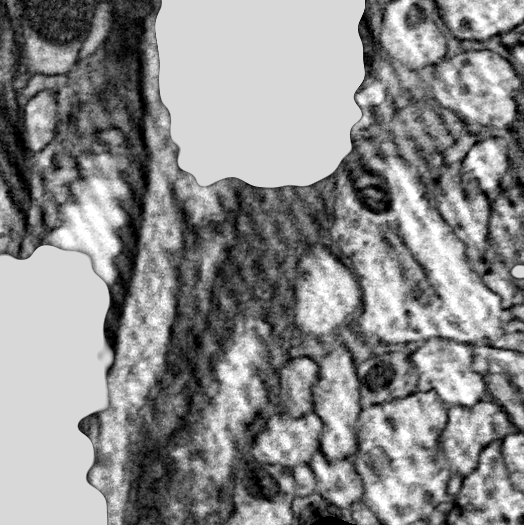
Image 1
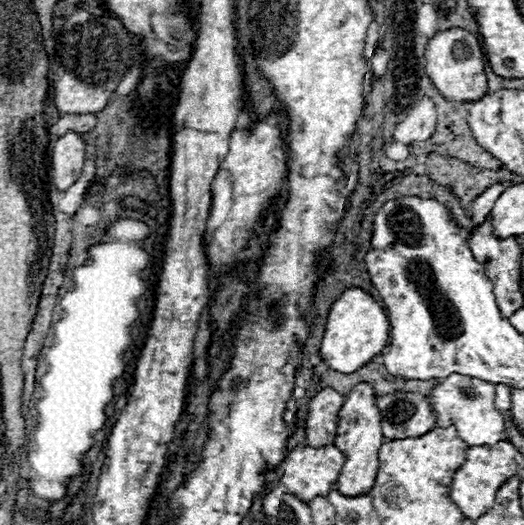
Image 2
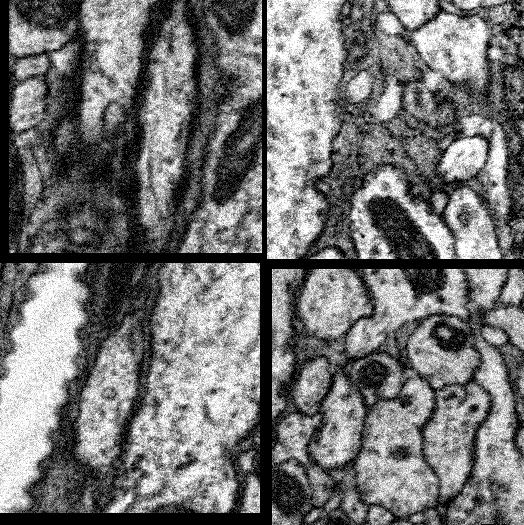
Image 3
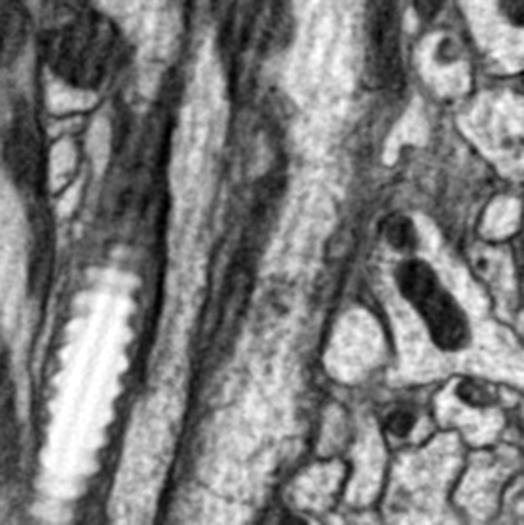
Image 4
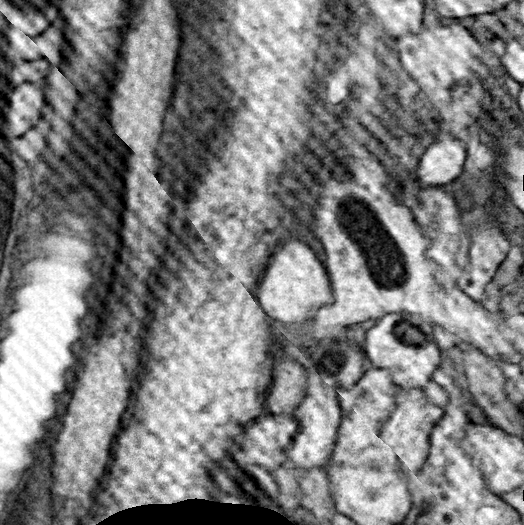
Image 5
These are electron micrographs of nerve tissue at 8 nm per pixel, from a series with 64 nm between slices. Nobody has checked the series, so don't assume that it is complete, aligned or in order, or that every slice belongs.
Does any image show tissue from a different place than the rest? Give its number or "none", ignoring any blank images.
none

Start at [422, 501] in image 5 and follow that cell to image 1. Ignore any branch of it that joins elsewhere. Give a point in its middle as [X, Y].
[472, 430]

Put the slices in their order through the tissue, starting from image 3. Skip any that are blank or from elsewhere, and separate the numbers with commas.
3, 5, 4, 2, 1

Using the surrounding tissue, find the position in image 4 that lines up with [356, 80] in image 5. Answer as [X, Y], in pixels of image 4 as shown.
[410, 143]

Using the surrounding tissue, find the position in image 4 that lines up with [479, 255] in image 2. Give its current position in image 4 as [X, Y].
[473, 257]

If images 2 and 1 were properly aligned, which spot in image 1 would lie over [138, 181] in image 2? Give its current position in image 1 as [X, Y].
[111, 139]

